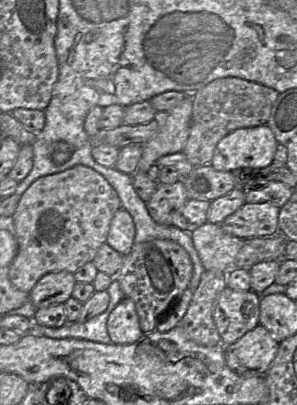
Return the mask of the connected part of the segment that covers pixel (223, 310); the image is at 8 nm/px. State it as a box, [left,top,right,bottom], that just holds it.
[213,287,260,346]

